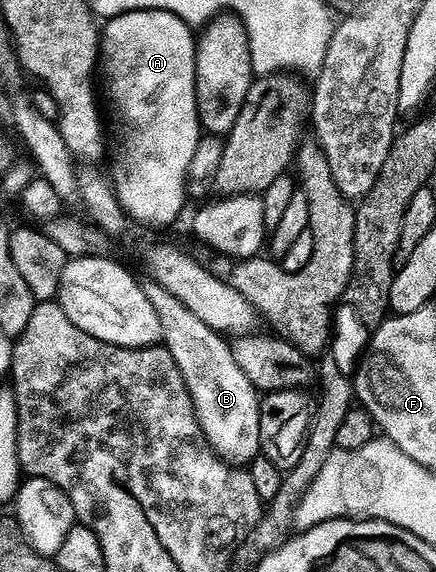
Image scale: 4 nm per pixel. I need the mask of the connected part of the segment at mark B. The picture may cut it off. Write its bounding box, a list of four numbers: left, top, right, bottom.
[145,282,260,466]

